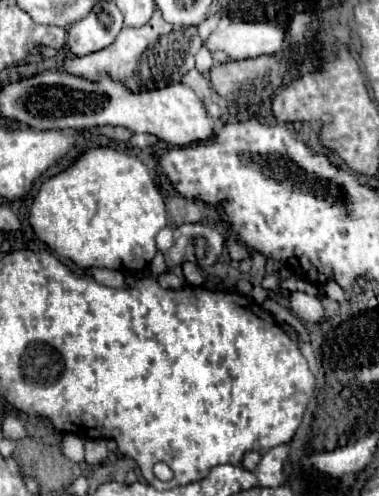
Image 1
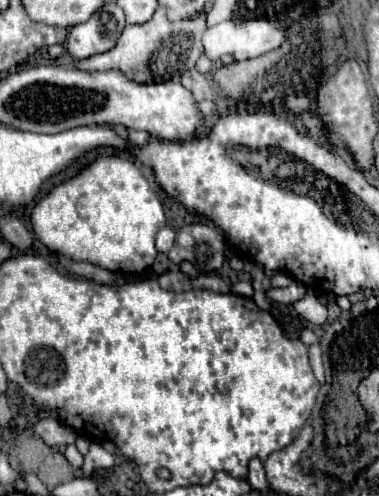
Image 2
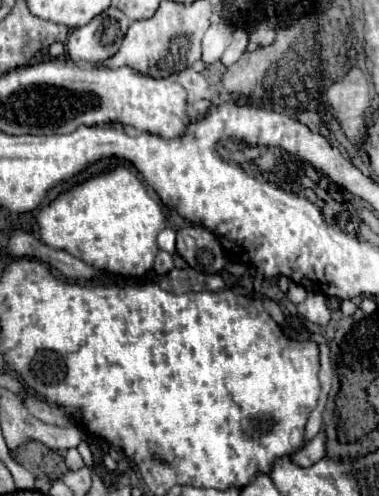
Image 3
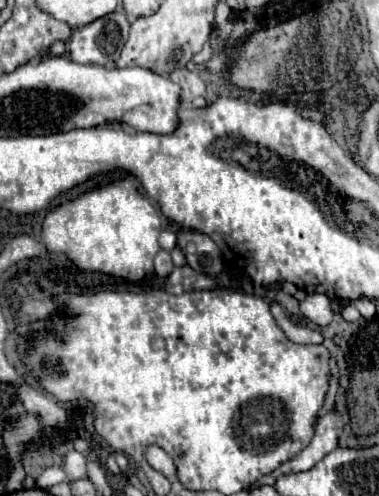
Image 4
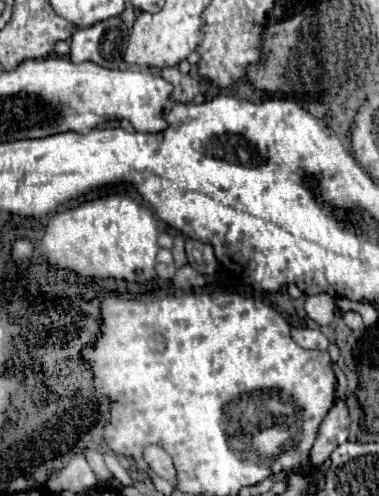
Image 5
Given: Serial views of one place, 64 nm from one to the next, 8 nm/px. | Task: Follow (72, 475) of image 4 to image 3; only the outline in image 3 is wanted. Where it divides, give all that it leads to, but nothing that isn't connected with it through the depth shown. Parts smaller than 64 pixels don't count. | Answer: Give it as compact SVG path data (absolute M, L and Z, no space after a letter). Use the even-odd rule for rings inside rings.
M70 448L70 450L66 452L64 460L66 460L68 470L80 470L80 468L84 466L84 460L82 460L82 456L78 454L78 450L76 450L76 448Z

